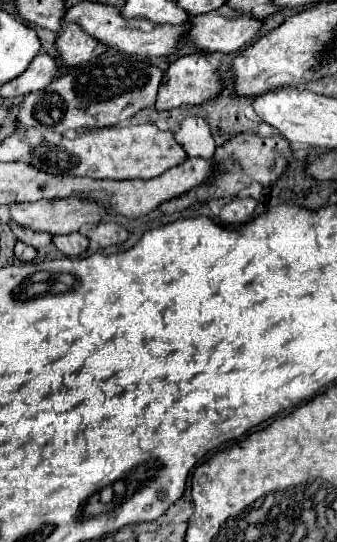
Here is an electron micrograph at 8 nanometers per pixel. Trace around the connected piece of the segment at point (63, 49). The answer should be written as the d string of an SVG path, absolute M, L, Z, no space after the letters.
M70 23L64 27L60 37L56 39L56 51L60 55L60 61L66 67L78 67L102 55L106 47L98 43L96 39L92 39L88 33L84 33L78 25Z

